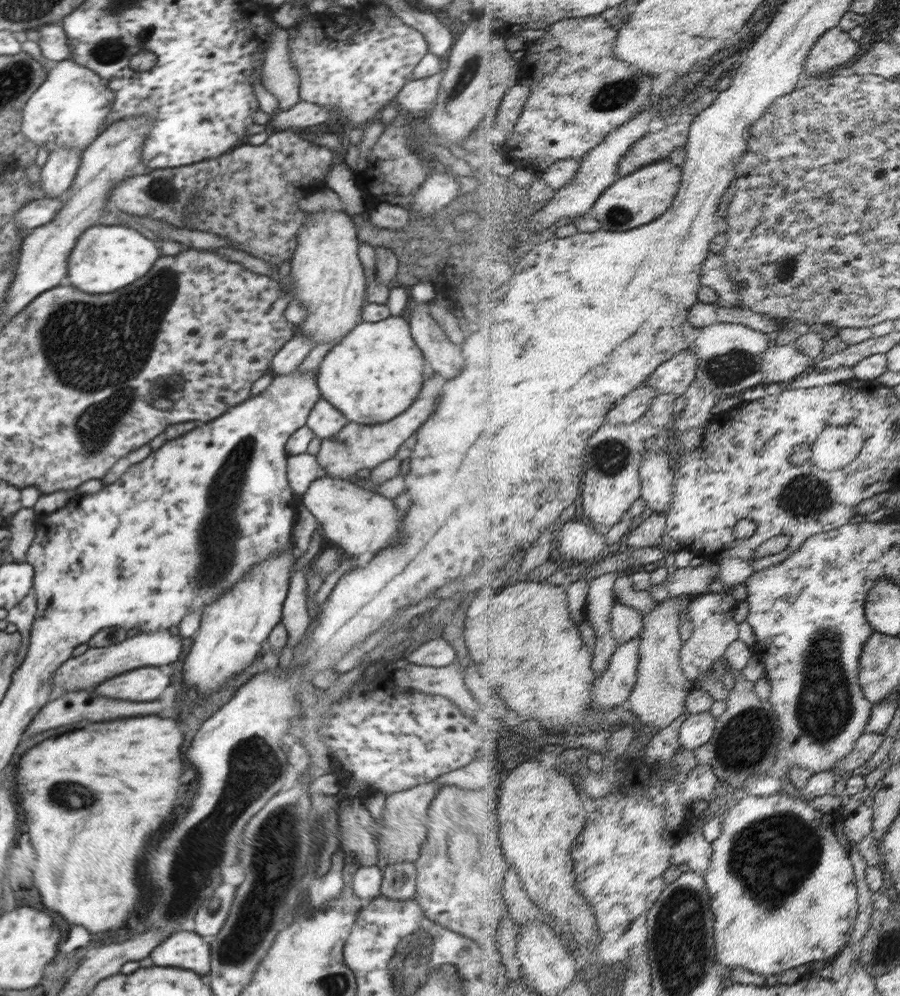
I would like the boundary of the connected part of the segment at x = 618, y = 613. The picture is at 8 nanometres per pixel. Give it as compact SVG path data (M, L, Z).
M621 601L614 606L613 626L614 635L619 643L626 644L640 636L645 628L645 616L640 609L622 603Z

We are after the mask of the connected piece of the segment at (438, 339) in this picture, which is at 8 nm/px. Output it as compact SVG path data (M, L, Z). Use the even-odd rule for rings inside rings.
M411 301L407 313L410 333L436 374L452 379L460 374L460 347L445 336L430 315L429 302Z

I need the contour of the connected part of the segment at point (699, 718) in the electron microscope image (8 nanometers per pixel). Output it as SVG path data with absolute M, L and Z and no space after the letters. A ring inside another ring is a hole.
M712 710L687 715L680 732L681 746L693 751L708 744L716 734L718 719Z

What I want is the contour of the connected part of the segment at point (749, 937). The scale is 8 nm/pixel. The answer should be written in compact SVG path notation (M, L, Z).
M783 792L772 796L761 797L758 795L740 795L738 802L730 813L725 813L725 830L723 836L714 843L714 860L708 868L706 879L709 883L710 894L712 895L712 908L717 916L717 946L718 961L726 972L741 966L756 972L768 980L774 980L774 976L780 975L790 968L814 962L814 960L826 960L836 956L853 939L853 934L857 927L858 917L861 915L861 904L859 903L859 886L857 873L853 859L853 842L847 836L844 820L837 812L824 813L818 810L812 802L790 796Z

